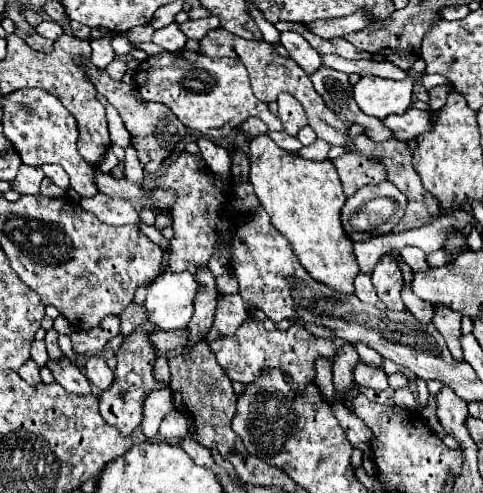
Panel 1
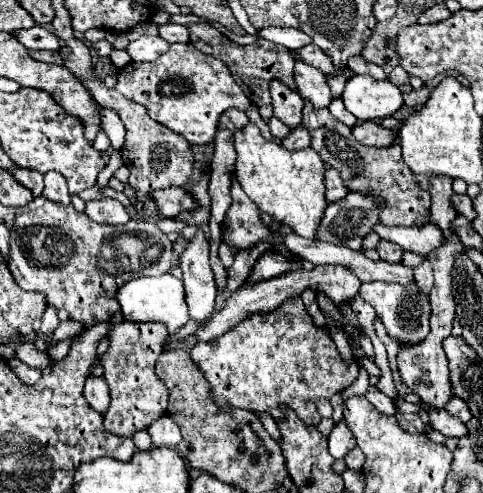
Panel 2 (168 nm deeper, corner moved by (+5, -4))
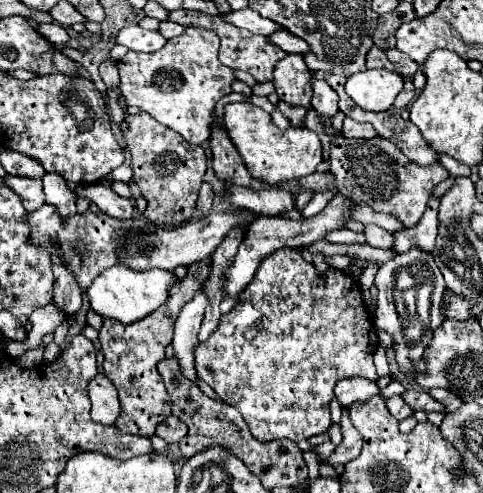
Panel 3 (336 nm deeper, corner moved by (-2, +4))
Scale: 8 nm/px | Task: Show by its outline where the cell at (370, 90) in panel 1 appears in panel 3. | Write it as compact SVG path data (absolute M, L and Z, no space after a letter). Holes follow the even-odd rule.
M365 70L351 76L345 84L345 92L353 102L369 112L389 110L401 90L403 78L389 70Z

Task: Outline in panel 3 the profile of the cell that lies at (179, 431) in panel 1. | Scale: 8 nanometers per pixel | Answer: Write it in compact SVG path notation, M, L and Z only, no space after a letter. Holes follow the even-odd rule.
M167 416L167 420L163 420L163 424L157 426L157 436L169 444L179 442L185 434L187 434L187 426L175 416Z

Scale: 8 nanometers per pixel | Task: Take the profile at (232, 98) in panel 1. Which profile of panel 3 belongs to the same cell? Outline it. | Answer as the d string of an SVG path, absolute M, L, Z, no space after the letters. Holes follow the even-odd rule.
M187 28L181 36L171 38L159 52L153 54L127 52L117 62L121 76L121 92L127 106L137 106L149 112L155 120L179 132L189 144L203 144L205 140L211 138L215 104L231 92L231 84L237 80L235 72L219 62L217 52L219 52L219 36L205 28Z

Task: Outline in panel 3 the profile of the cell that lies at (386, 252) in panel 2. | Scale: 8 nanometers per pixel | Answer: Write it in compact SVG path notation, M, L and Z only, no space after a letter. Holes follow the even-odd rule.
M365 226L365 236L367 236L367 244L375 246L375 248L393 248L393 234L379 228L379 226Z

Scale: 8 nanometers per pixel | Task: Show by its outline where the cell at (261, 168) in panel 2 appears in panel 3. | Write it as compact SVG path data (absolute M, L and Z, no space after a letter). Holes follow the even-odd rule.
M251 102L227 104L225 126L251 178L261 180L269 188L281 188L281 184L287 180L299 180L307 174L313 174L315 168L323 162L323 144L313 130L309 128L279 130L273 124L271 116Z

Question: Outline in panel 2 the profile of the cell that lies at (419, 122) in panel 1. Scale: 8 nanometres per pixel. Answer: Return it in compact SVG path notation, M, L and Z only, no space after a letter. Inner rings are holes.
M378 122L356 124L352 128L352 134L360 144L366 144L366 146L388 146L388 144L394 144L396 140L396 132L386 130Z

